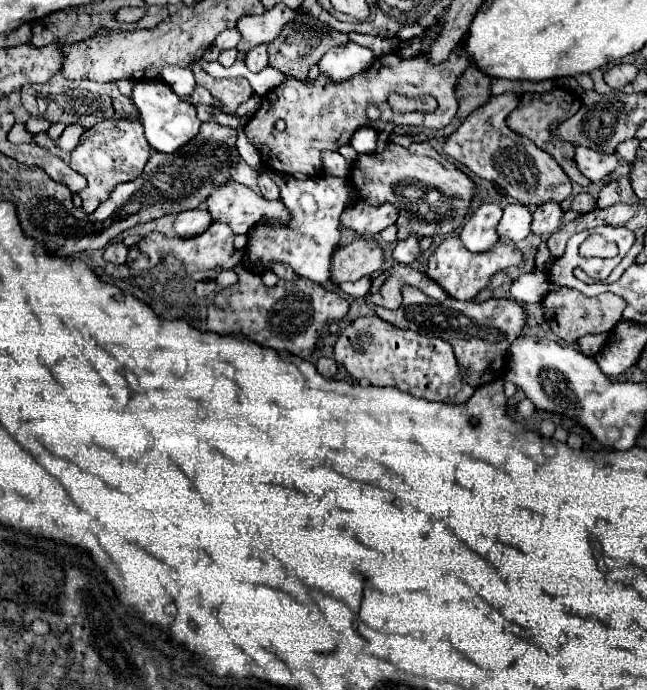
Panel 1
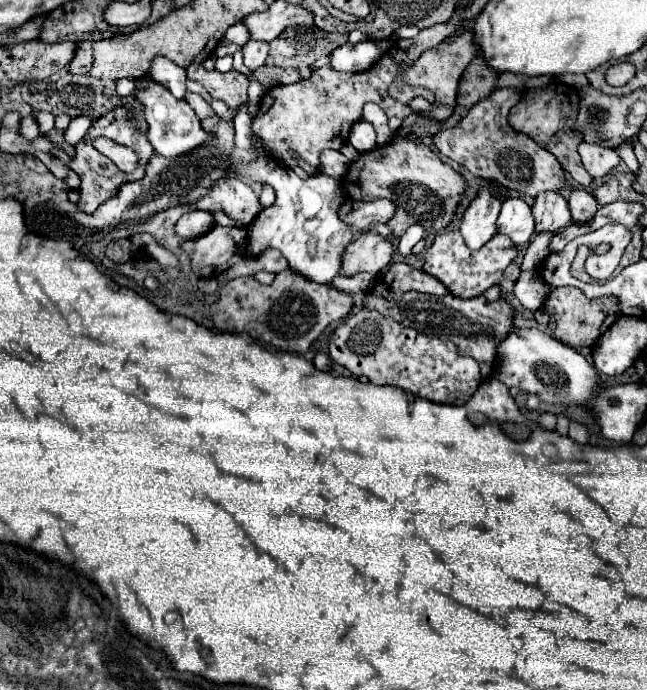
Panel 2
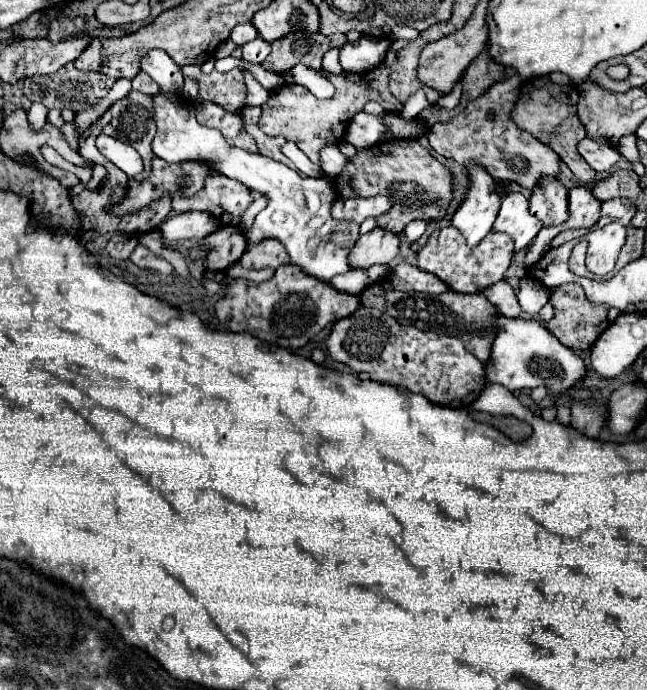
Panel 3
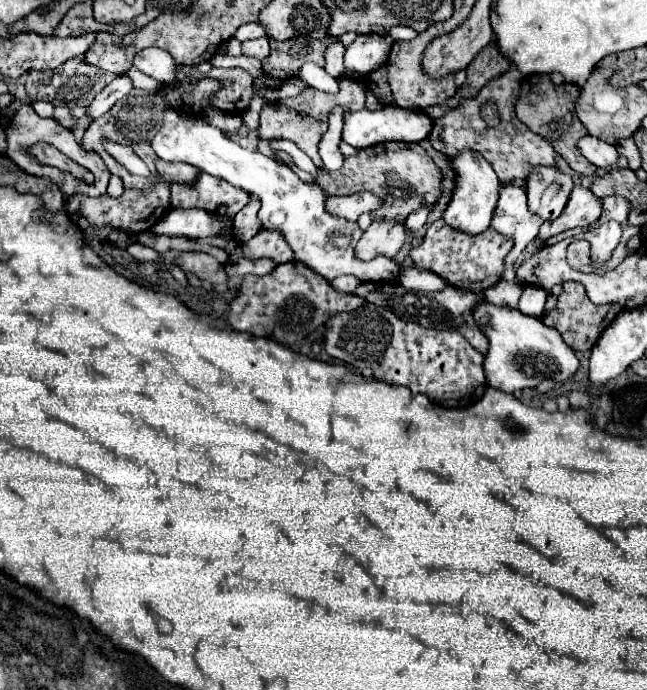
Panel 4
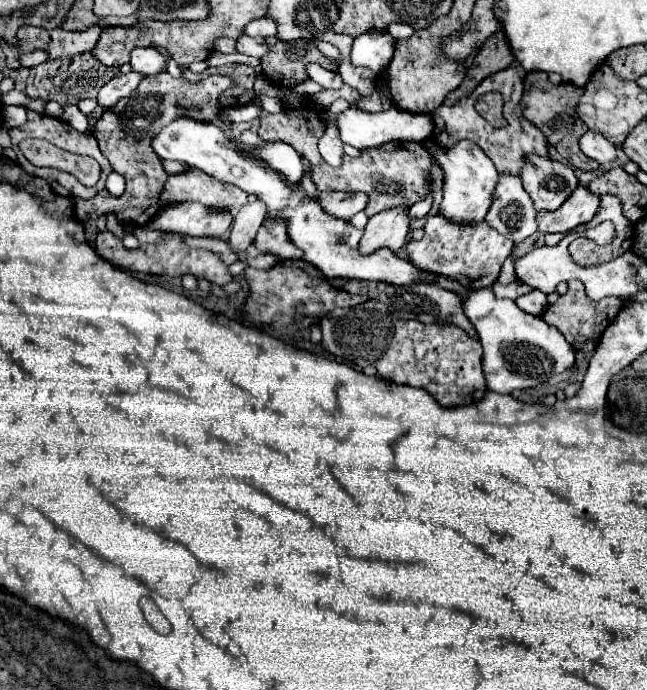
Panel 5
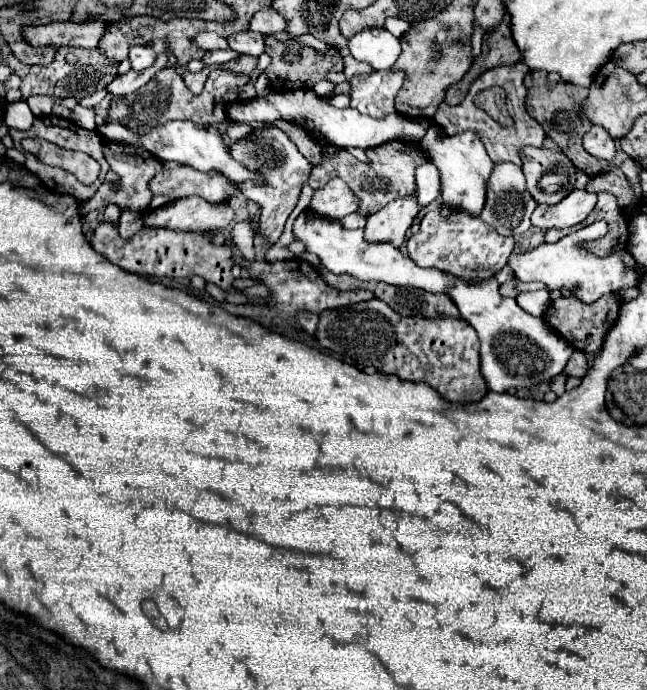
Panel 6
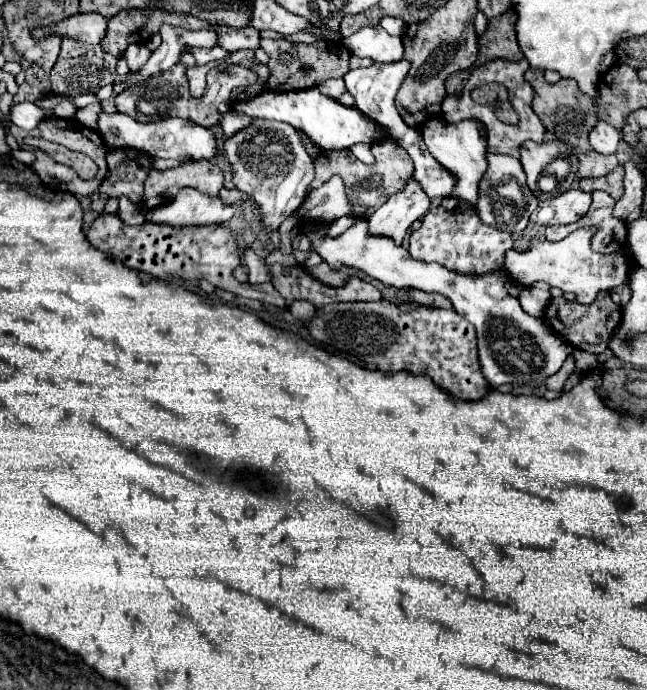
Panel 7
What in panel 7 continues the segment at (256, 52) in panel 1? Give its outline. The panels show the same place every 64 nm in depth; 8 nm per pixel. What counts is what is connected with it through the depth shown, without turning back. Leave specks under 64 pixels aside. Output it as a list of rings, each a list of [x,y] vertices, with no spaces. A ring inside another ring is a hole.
[[[216,26],[216,34],[220,36],[220,46],[236,52],[236,50],[256,50],[260,48],[260,32],[256,28],[228,28],[228,26]]]

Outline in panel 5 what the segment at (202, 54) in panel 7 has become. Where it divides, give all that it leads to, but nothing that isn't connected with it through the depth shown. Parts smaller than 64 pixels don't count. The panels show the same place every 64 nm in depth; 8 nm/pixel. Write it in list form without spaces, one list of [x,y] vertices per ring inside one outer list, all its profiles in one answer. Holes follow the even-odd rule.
[[[214,52],[208,60],[206,60],[210,66],[226,66],[226,64],[248,64],[252,68],[256,68],[260,64],[258,58],[252,58],[252,56],[242,56],[240,52],[236,54],[222,54],[222,52]]]

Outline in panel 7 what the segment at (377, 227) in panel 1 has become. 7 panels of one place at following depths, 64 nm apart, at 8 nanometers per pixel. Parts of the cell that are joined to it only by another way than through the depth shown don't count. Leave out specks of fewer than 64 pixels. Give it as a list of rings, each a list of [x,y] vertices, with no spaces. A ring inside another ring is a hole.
[[[332,176],[326,184],[312,190],[300,208],[302,220],[316,220],[320,224],[330,224],[342,216],[350,216],[352,204],[346,196],[344,182],[340,176]]]

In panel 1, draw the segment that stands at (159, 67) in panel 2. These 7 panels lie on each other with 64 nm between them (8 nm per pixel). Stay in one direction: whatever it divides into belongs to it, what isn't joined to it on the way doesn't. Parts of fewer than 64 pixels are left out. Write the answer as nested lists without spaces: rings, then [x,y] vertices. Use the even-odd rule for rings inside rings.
[[[162,68],[160,78],[168,82],[168,86],[178,94],[178,96],[186,96],[192,94],[196,88],[196,80],[190,68]]]

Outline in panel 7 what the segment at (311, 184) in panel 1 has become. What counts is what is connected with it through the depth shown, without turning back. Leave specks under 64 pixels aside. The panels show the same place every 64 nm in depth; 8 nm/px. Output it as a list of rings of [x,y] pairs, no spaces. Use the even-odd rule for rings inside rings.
[[[102,112],[98,116],[98,134],[102,136],[108,148],[136,148],[156,158],[172,158],[178,162],[202,162],[202,160],[214,160],[218,156],[216,134],[210,128],[196,126],[190,120],[180,120],[180,118],[142,124],[120,112],[114,114]],[[304,222],[300,224],[300,232],[306,234],[310,238],[310,250],[318,252],[322,256],[322,260],[326,264],[330,264],[334,270],[340,268],[352,268],[358,270],[370,278],[376,278],[380,282],[384,282],[386,286],[396,286],[396,288],[416,288],[422,292],[438,292],[446,298],[450,298],[454,310],[466,318],[478,334],[478,354],[480,354],[480,366],[482,366],[482,374],[488,380],[488,384],[492,388],[498,388],[502,384],[534,384],[534,382],[544,382],[548,376],[556,374],[564,360],[572,354],[572,344],[564,342],[556,332],[552,332],[552,328],[548,328],[548,324],[542,318],[534,318],[530,314],[526,314],[520,308],[518,298],[506,294],[504,290],[504,278],[500,278],[498,272],[490,272],[484,276],[464,276],[458,272],[448,272],[448,268],[444,268],[442,264],[420,264],[418,260],[412,260],[412,256],[408,254],[408,250],[404,250],[402,246],[392,244],[392,240],[388,240],[386,236],[368,236],[368,228],[366,222],[364,226],[352,226],[350,230],[346,230],[340,236],[334,238],[326,238],[328,234],[328,224],[312,224],[312,222]]]

